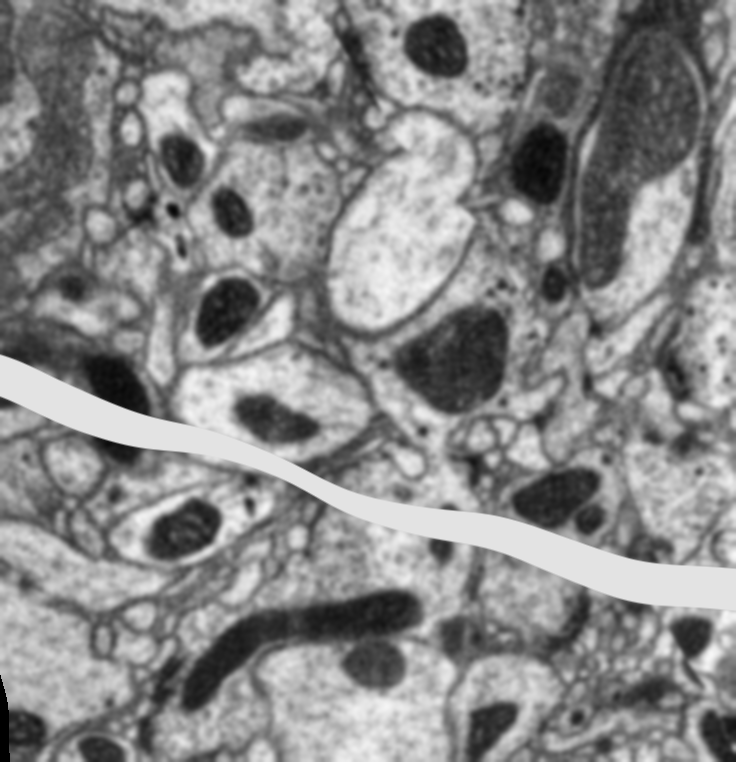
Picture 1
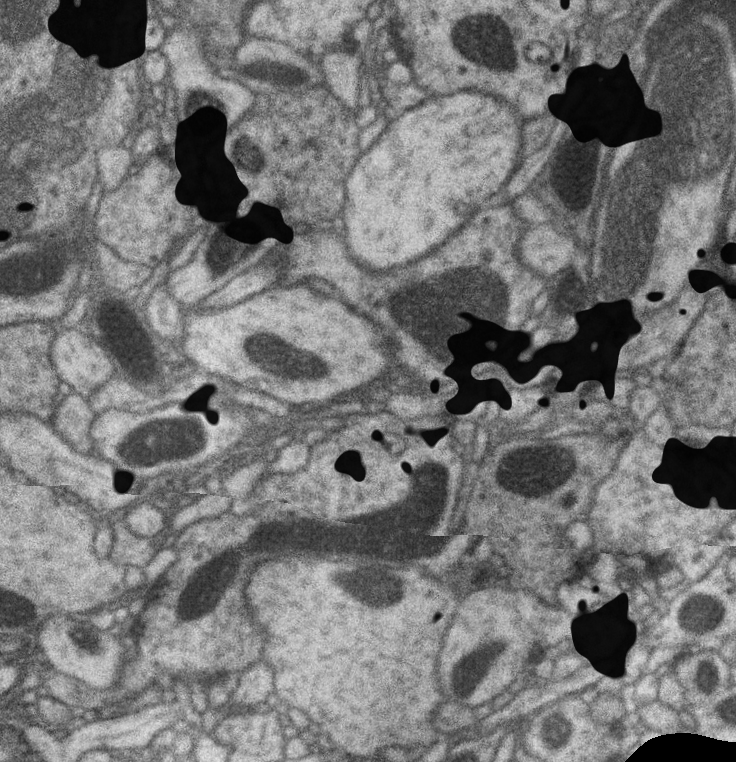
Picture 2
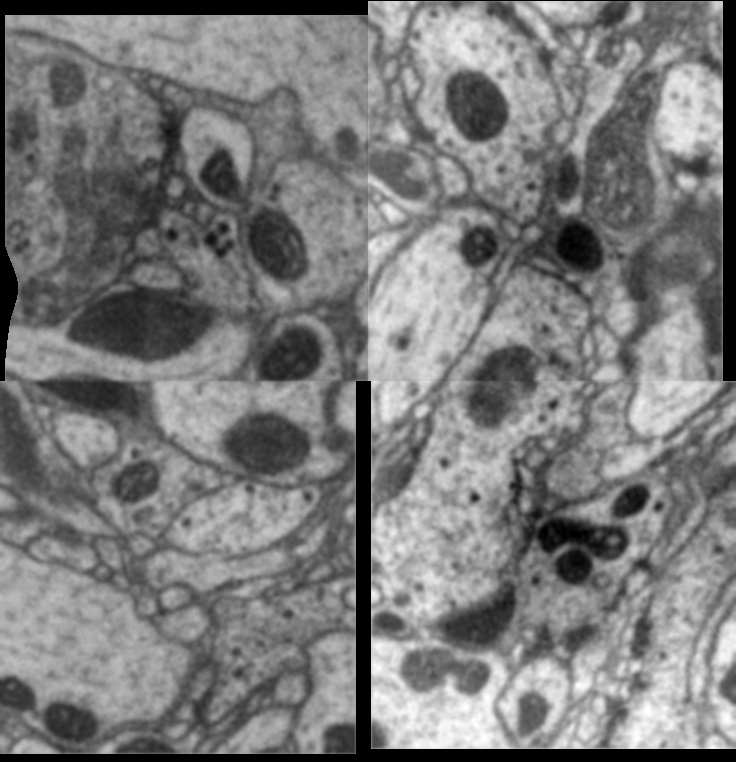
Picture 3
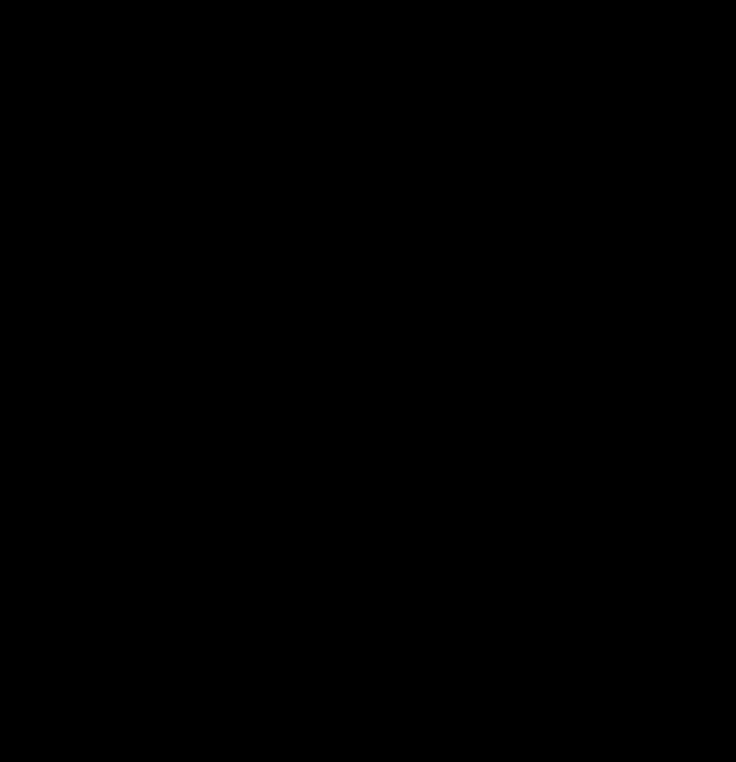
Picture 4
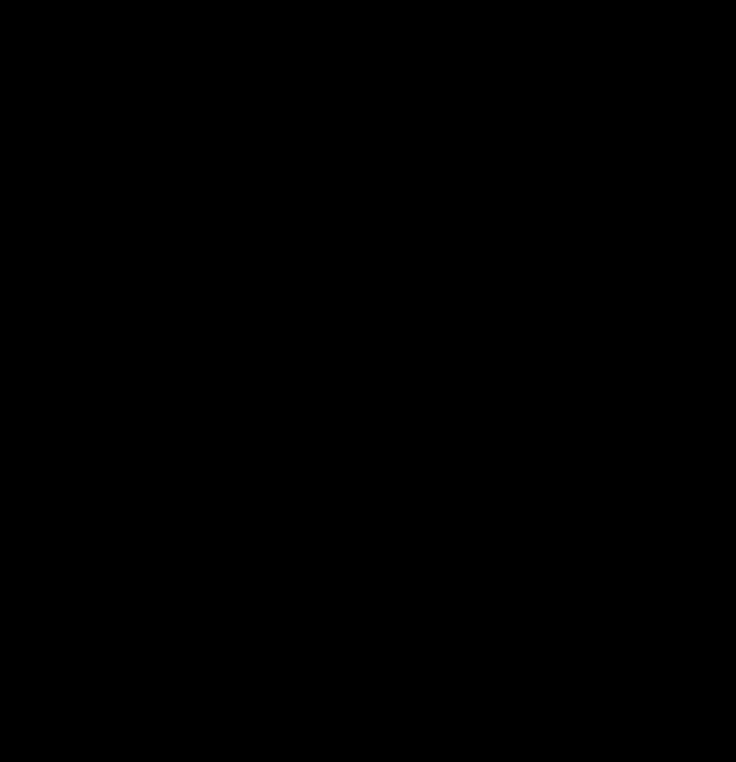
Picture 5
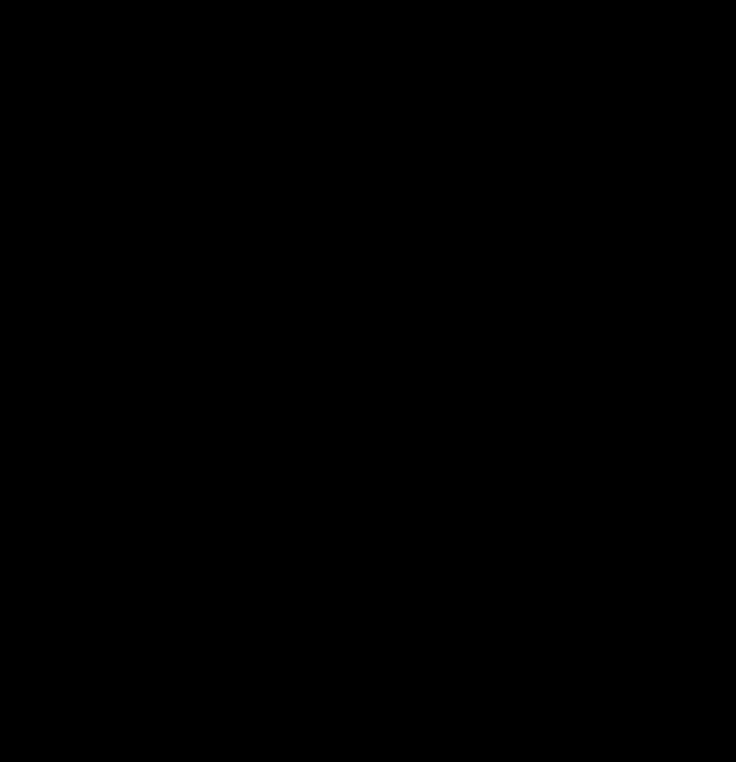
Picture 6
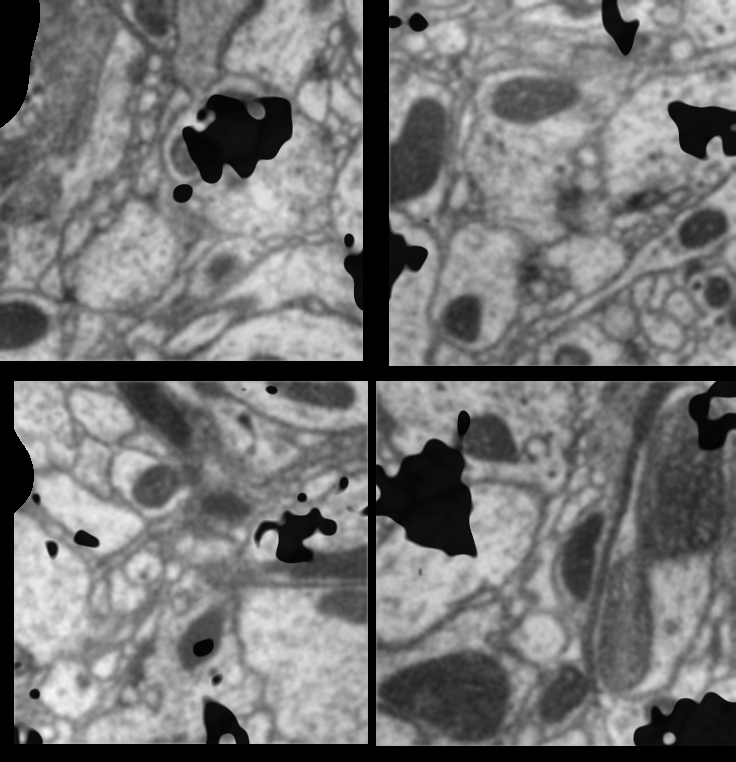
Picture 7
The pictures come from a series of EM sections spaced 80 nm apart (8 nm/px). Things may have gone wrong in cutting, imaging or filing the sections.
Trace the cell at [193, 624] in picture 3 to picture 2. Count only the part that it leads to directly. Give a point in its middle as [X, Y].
[127, 550]

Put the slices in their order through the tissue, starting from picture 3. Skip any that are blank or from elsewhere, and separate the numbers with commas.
3, 1, 2, 7

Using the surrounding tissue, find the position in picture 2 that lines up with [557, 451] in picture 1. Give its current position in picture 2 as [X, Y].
[548, 422]

